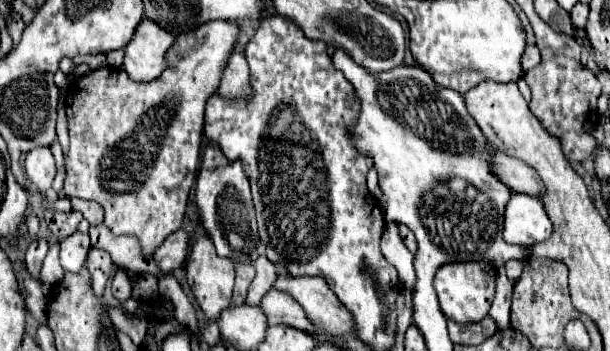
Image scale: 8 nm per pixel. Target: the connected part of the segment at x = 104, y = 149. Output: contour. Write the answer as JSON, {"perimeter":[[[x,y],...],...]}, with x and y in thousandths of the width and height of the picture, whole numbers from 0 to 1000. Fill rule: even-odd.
{"perimeter":[[[339,63],[320,85],[320,108],[290,108],[274,154],[274,199],[251,234],[218,234],[202,194],[162,194],[120,228],[107,291],[113,422],[107,439],[107,553],[156,570],[172,598],[172,638],[185,667],[225,672],[244,729],[287,661],[303,615],[313,530],[320,519],[326,416],[333,382],[333,313],[343,274],[359,251],[372,165],[392,103],[389,63]]]}

